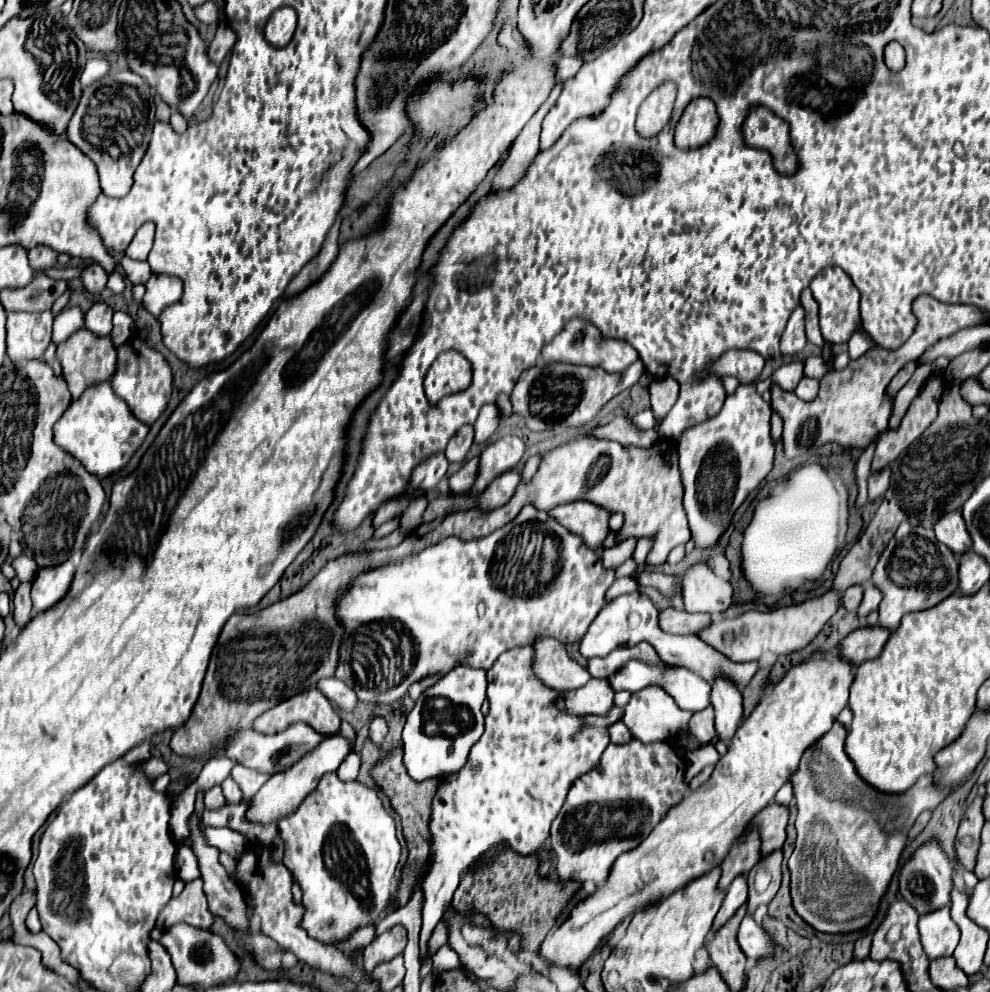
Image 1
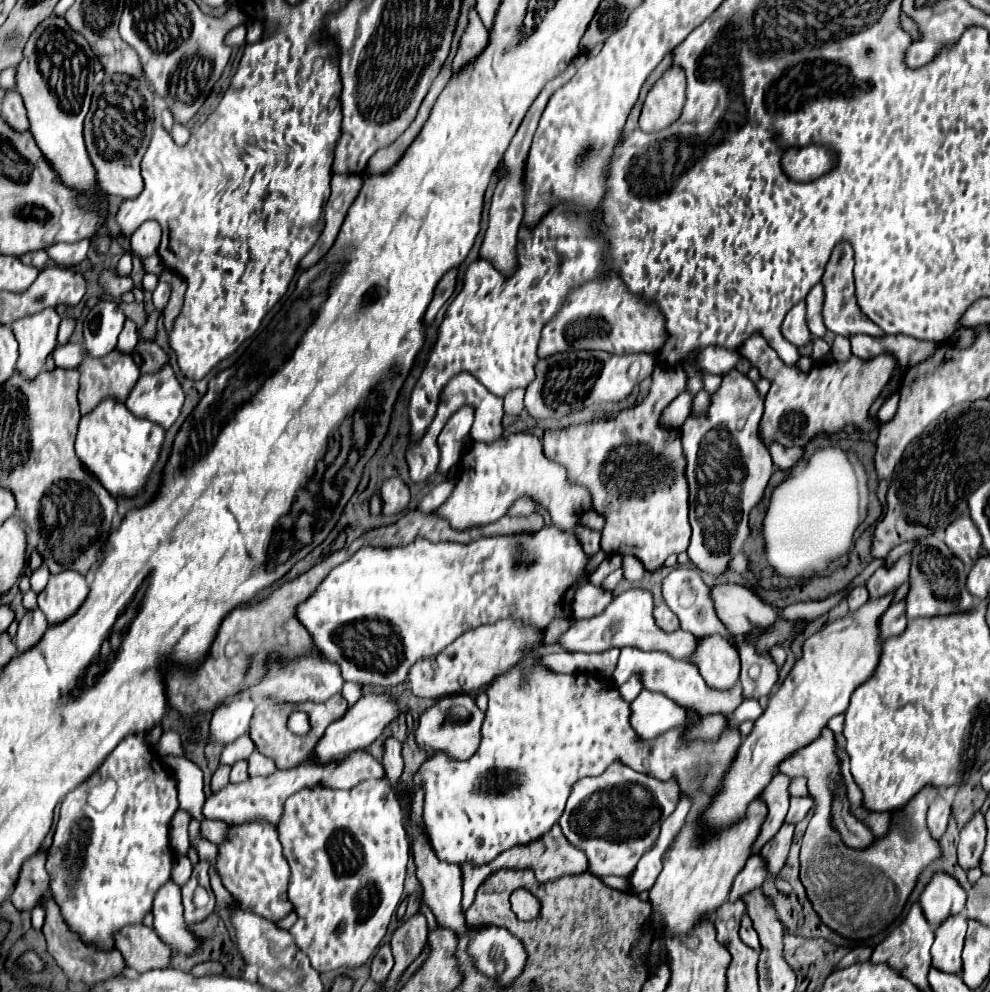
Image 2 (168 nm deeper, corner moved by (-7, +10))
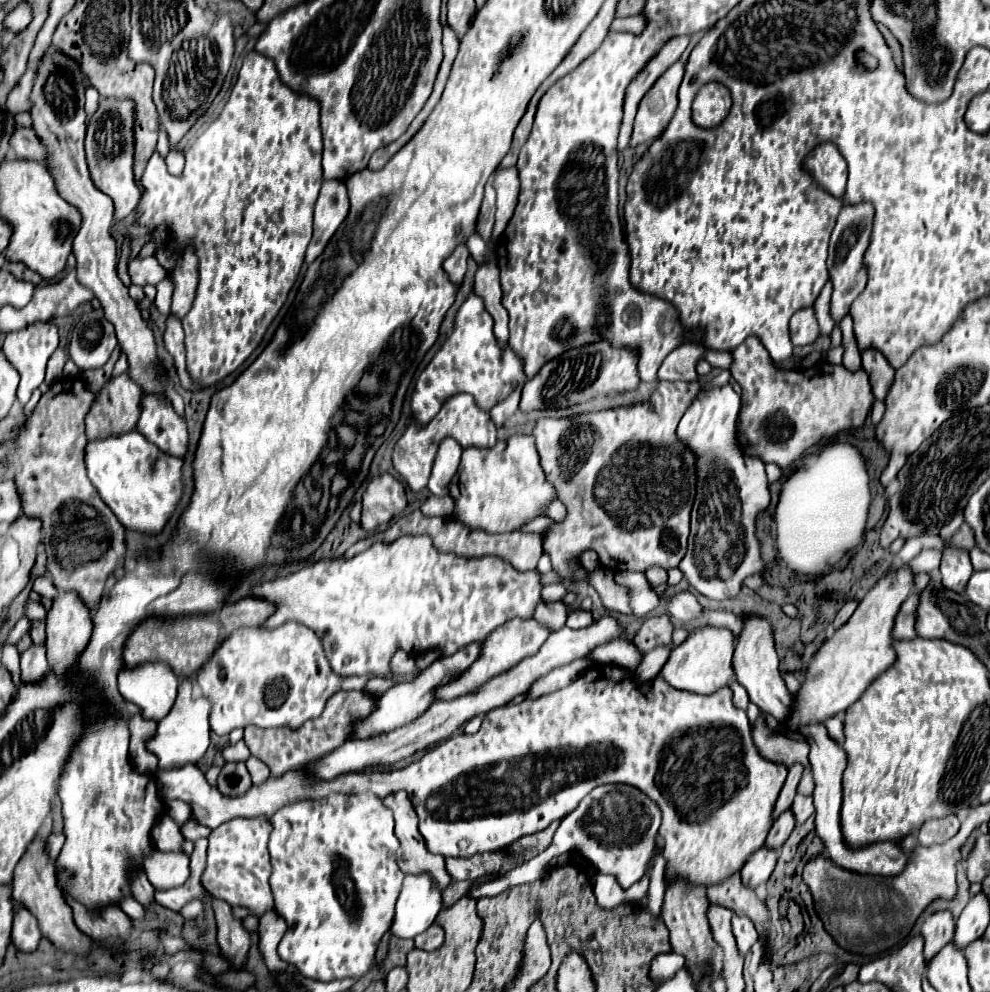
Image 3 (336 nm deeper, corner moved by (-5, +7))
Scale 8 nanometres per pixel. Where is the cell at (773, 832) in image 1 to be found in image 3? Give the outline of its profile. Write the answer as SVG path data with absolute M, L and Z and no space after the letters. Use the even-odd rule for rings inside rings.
M796 795L794 803L792 803L792 809L794 813L794 819L796 823L804 823L812 813L814 813L814 803L812 803L812 797L802 797L802 795Z

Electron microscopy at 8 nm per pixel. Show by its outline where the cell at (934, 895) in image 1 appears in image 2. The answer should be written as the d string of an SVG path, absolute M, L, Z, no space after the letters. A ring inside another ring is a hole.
M936 874L920 896L920 906L926 920L936 928L948 916L960 914L966 904L966 892L948 874Z

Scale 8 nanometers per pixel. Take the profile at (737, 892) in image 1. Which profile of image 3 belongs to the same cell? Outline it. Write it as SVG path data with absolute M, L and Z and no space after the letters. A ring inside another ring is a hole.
M760 847L756 853L752 853L748 857L748 861L744 863L740 875L742 875L742 883L750 889L756 889L758 885L766 883L770 873L774 871L774 865L776 865L776 851L770 851L766 847Z

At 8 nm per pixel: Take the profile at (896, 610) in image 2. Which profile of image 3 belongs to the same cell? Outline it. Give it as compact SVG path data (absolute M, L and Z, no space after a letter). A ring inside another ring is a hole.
M912 591L908 595L908 599L902 603L902 607L896 615L896 623L894 623L894 629L892 629L894 639L916 637L916 631L914 631L914 607L916 607L916 603L918 603L918 593Z

